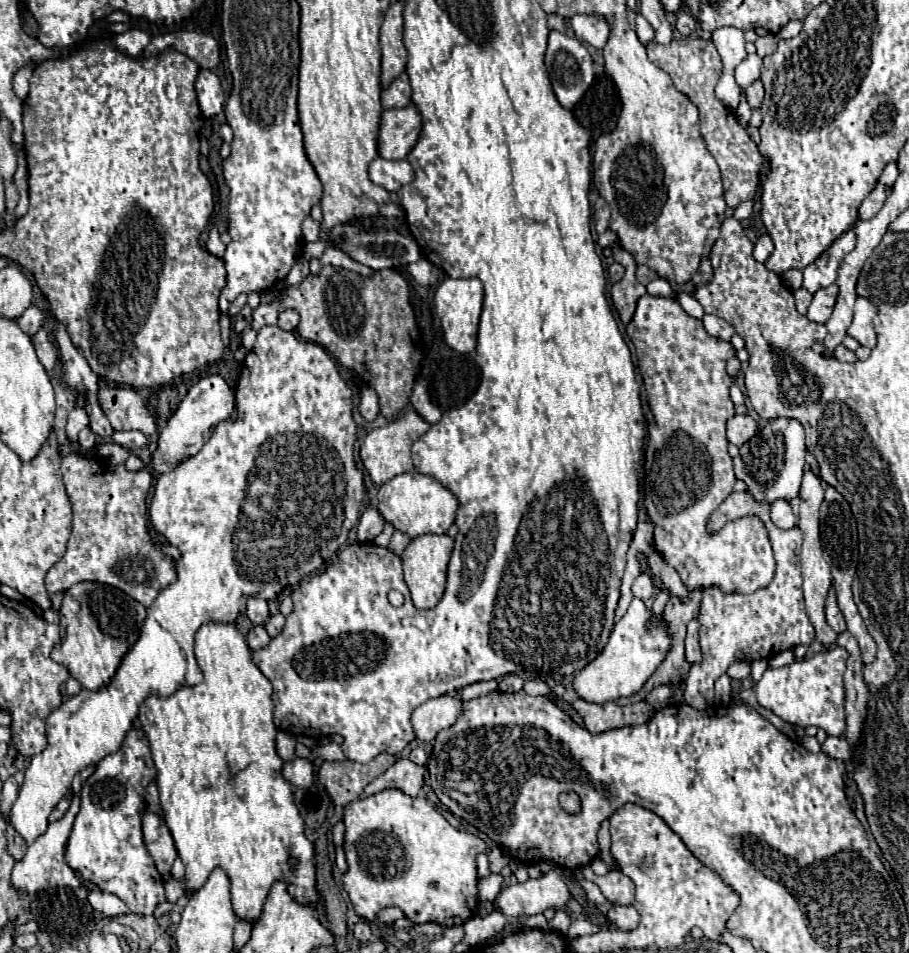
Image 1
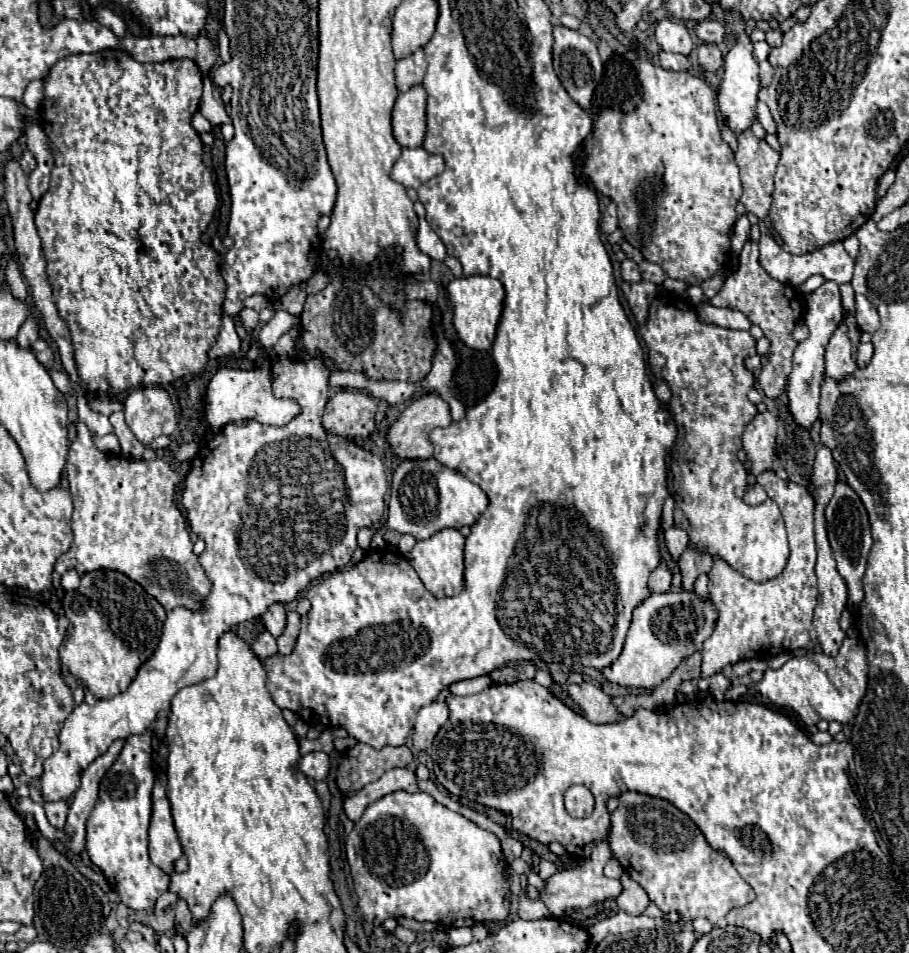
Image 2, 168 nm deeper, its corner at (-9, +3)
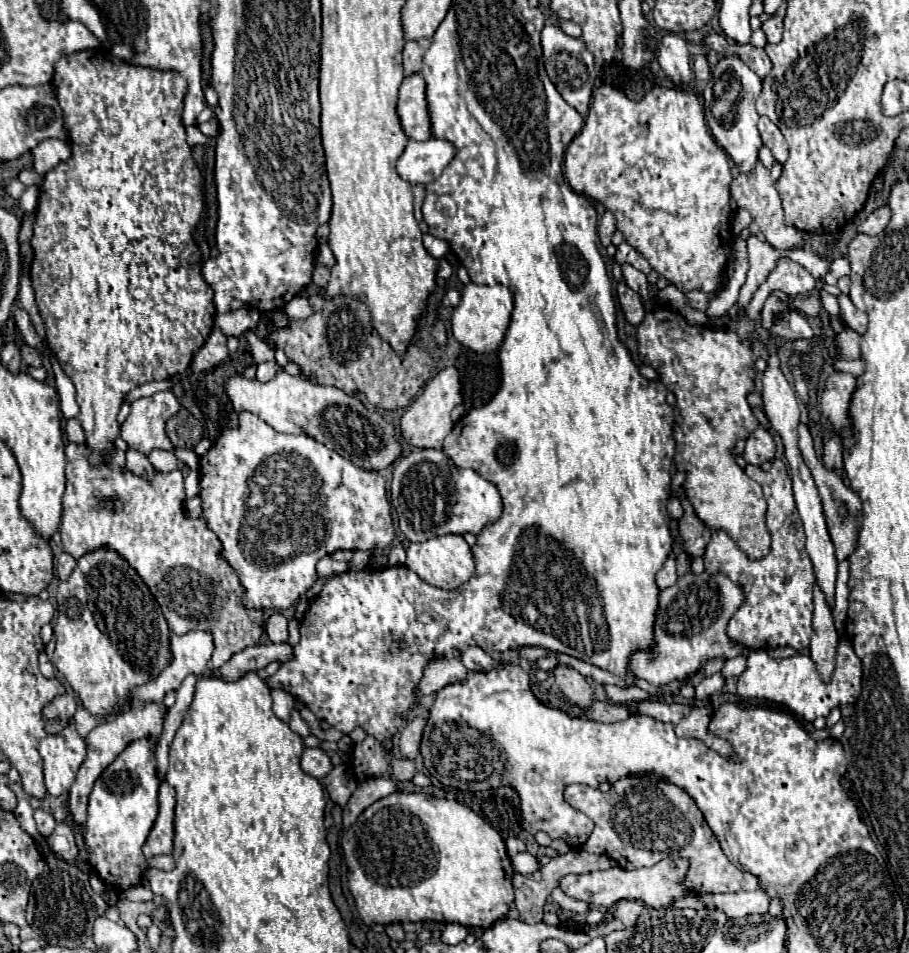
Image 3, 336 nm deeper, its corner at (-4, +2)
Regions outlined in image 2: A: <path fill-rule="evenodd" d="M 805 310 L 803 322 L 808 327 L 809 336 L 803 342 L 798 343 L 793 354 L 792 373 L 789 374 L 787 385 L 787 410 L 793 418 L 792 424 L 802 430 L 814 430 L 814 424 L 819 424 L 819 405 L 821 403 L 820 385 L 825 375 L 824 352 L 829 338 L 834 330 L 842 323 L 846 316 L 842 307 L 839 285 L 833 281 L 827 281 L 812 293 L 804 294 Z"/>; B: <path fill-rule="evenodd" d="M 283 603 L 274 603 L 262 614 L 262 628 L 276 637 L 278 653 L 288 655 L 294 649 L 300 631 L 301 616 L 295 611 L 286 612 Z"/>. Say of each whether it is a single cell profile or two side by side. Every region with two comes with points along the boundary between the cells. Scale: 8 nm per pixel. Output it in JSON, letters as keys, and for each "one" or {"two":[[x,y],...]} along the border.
{"A":"one","B":{"two":[[287,612],[283,631],[276,637]]}}

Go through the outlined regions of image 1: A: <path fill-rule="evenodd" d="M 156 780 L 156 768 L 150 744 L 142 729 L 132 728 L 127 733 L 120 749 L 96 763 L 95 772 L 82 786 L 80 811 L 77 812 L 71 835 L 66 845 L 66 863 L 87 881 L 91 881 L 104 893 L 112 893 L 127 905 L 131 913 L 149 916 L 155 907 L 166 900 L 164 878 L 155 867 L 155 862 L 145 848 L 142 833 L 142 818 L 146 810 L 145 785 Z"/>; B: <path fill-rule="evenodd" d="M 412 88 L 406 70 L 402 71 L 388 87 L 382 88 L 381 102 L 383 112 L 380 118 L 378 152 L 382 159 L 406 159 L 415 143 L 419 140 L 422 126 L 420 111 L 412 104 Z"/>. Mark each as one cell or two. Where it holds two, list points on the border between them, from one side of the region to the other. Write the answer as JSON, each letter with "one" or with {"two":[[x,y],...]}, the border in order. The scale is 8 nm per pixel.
{"A":"one","B":{"two":[[411,104],[397,107],[383,109]]}}

